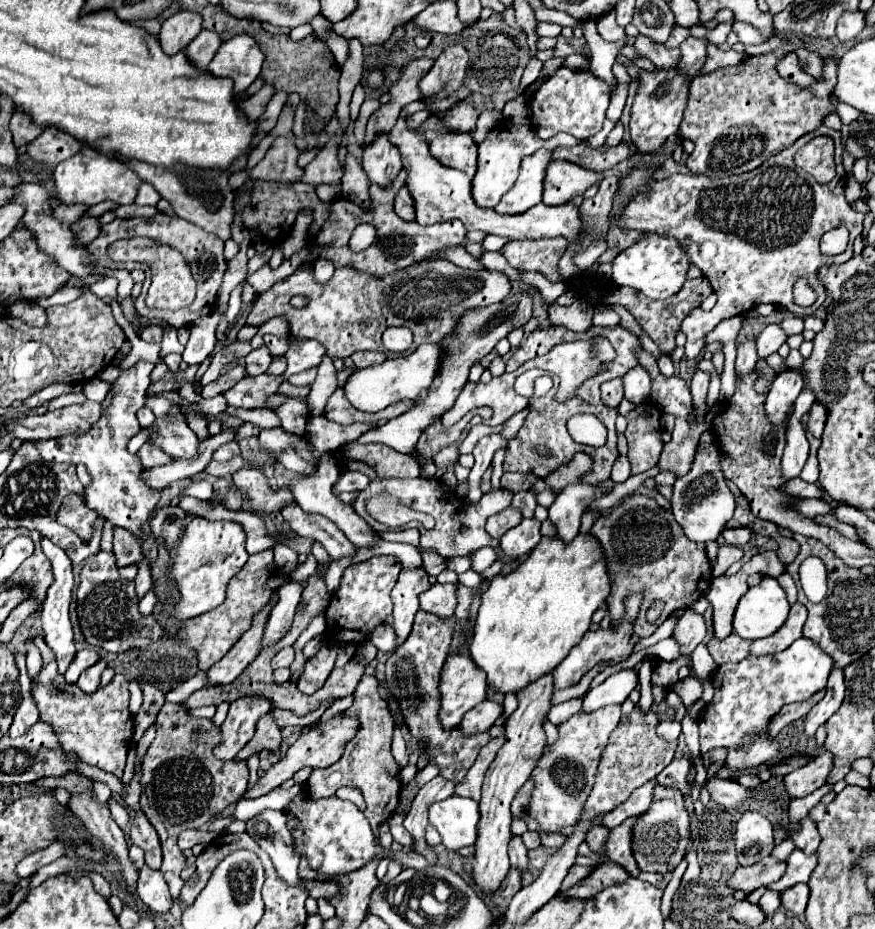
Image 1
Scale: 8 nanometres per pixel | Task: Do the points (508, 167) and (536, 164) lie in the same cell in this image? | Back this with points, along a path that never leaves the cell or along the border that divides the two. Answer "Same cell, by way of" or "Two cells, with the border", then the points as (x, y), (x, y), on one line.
Two cells, with the border (494, 209), (496, 204), (502, 199), (502, 196), (505, 196), (512, 189), (514, 182), (518, 179), (522, 160), (540, 149), (551, 151)

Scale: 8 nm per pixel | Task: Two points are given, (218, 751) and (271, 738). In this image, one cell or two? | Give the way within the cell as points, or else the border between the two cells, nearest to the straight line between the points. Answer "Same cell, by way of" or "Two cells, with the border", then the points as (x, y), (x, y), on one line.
Two cells, with the border (233, 760), (234, 756), (252, 739), (256, 722), (261, 718), (261, 715), (267, 714), (267, 711), (272, 711)

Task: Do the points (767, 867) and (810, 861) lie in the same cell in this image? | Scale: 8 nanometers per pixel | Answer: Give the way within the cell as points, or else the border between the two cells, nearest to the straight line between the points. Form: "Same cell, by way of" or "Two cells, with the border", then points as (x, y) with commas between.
Two cells, with the border (766, 886), (768, 886), (769, 883), (777, 882), (779, 880), (779, 877), (782, 877), (784, 875), (786, 869), (786, 862)

